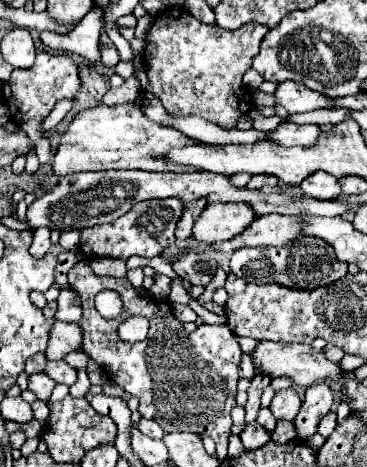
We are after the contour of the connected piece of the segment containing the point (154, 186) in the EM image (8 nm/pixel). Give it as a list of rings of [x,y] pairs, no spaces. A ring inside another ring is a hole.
[[[104,170],[104,172],[76,172],[70,176],[60,178],[60,182],[36,198],[30,204],[30,214],[26,216],[26,224],[30,230],[38,226],[58,228],[60,232],[70,228],[88,228],[96,224],[114,222],[118,216],[126,214],[136,202],[150,200],[150,198],[168,198],[176,196],[184,202],[190,200],[208,200],[208,202],[246,202],[250,204],[258,216],[278,212],[278,214],[300,214],[310,212],[314,216],[344,216],[350,206],[342,206],[338,202],[316,200],[310,196],[290,198],[282,194],[258,194],[248,188],[234,188],[230,180],[222,174],[210,172],[144,172],[144,170]]]

